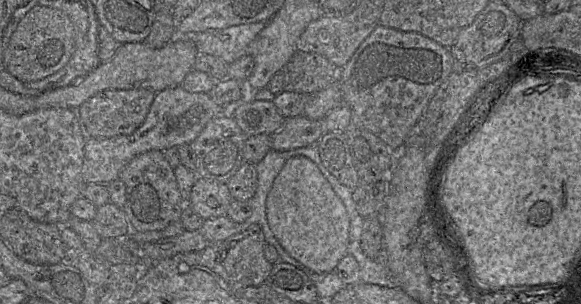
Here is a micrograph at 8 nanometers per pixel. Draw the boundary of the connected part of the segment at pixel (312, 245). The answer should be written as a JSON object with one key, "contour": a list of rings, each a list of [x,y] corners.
{"contour":[[[294,156],[286,161],[280,173],[275,178],[272,188],[268,193],[266,199],[266,218],[268,221],[268,225],[273,232],[276,239],[279,241],[284,250],[294,259],[314,271],[315,273],[329,273],[333,272],[339,263],[339,261],[348,254],[348,238],[349,238],[349,229],[350,229],[350,220],[347,214],[346,208],[338,197],[338,195],[334,192],[331,184],[327,181],[327,179],[323,176],[317,165],[311,161],[310,159],[304,156]]]}

